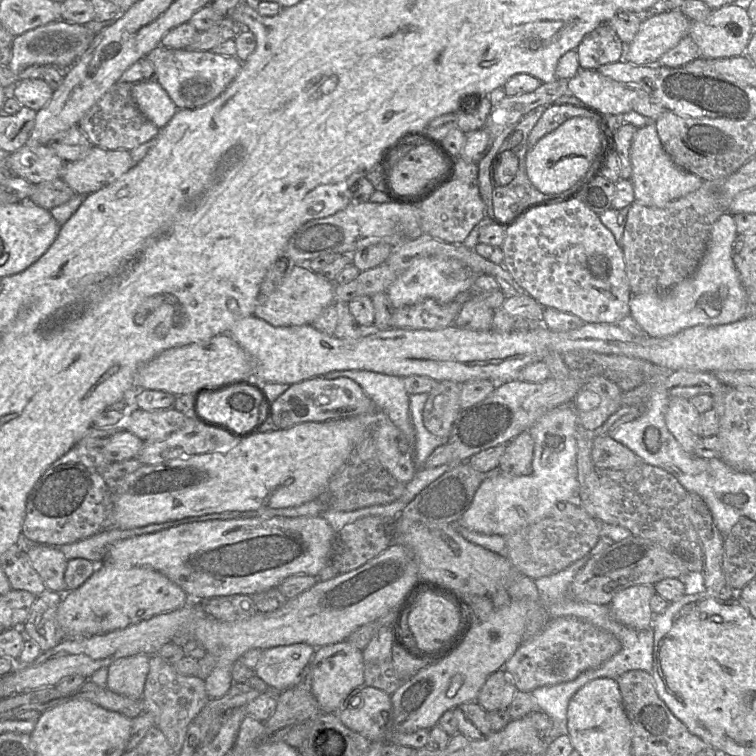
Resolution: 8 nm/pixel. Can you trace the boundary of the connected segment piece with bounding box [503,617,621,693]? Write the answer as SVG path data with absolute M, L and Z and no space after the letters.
M573 617L551 622L537 635L521 644L505 663L503 670L512 678L518 691L529 692L576 679L581 673L603 665L621 649L612 634Z

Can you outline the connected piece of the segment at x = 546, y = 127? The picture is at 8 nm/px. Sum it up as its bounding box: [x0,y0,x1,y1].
[527,104,588,147]

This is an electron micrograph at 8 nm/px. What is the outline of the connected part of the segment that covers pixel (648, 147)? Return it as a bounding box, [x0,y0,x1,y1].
[630,122,703,208]

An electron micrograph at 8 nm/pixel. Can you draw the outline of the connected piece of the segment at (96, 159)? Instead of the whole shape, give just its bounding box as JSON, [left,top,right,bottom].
[61,146,133,195]

